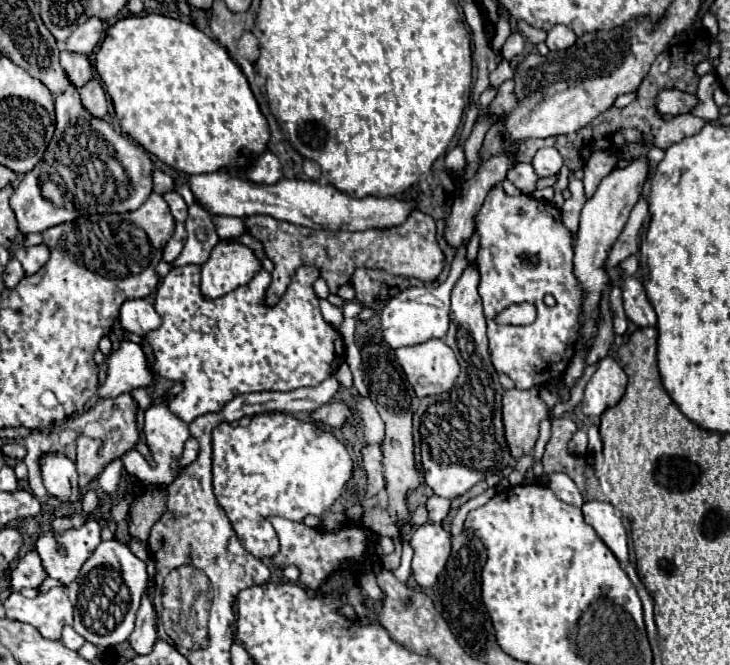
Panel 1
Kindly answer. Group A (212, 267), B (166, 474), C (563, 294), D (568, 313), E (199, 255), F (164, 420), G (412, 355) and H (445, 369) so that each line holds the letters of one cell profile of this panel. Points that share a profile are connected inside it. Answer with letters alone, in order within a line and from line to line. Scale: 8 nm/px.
A
B F
C D
E
G H

